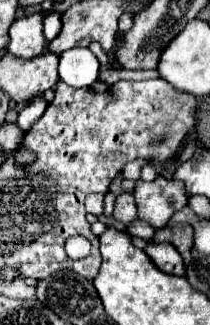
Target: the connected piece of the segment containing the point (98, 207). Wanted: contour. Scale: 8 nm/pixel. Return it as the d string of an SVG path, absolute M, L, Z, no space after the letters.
M94 193L86 199L86 211L94 213L94 215L102 215L104 213L104 193Z

